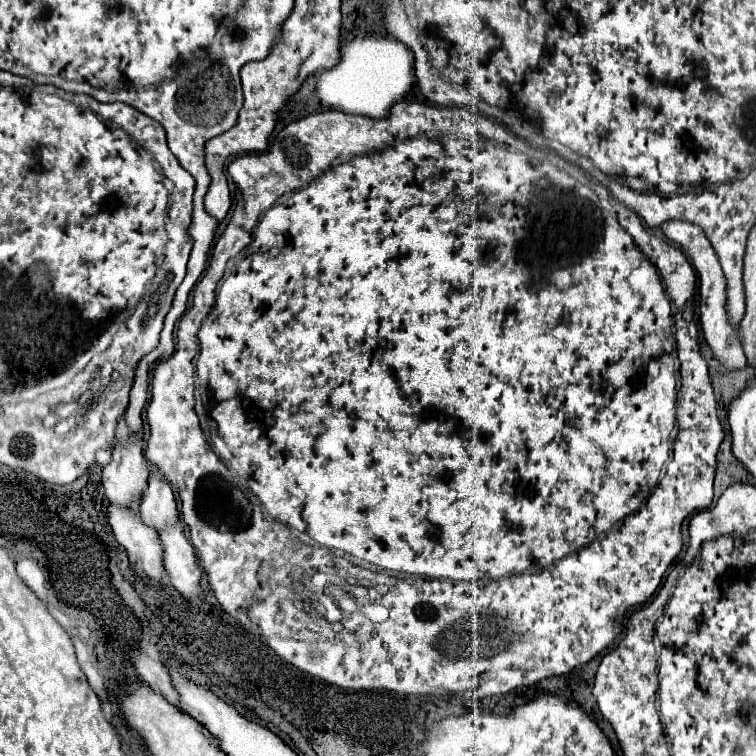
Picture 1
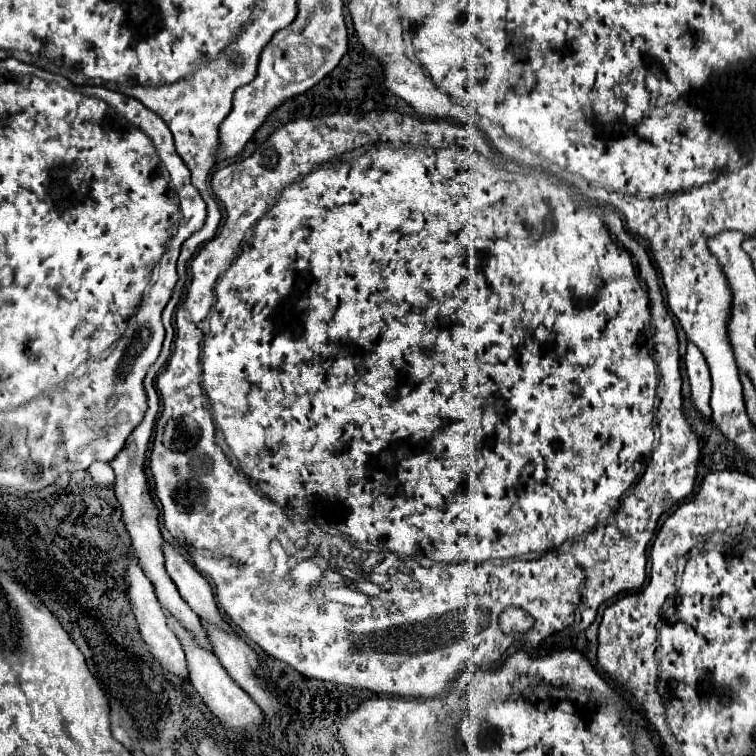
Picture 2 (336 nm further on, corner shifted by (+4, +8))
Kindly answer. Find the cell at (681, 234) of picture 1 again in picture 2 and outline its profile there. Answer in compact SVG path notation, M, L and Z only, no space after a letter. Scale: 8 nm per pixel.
M688 343L684 363L686 363L686 375L690 379L692 403L704 419L710 419L710 371L696 345Z

